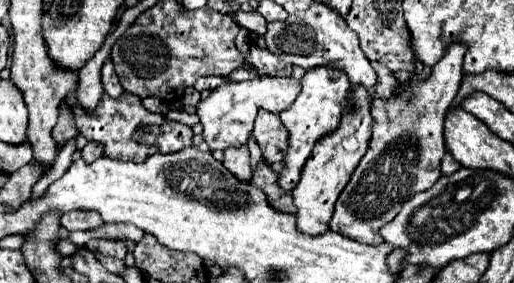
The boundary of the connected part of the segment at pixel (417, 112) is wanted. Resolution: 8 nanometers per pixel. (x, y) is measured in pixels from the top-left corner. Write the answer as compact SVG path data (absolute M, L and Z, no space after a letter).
M453 42L451 46L447 46L443 58L431 66L431 74L423 80L423 82L403 82L399 92L393 94L391 98L375 98L371 104L371 114L375 118L373 122L373 138L369 142L369 150L367 154L361 158L359 166L355 168L349 184L343 188L343 192L337 198L335 204L335 212L333 218L329 222L329 228L353 238L357 242L365 242L365 244L381 244L383 238L379 234L379 230L391 222L395 218L395 214L399 214L399 206L403 206L403 202L407 202L407 198L413 198L415 194L429 190L441 176L439 172L439 164L441 158L445 154L445 144L443 144L443 118L445 112L449 108L449 104L453 102L455 94L459 92L461 86L461 78L463 78L463 58L465 58L467 46Z

